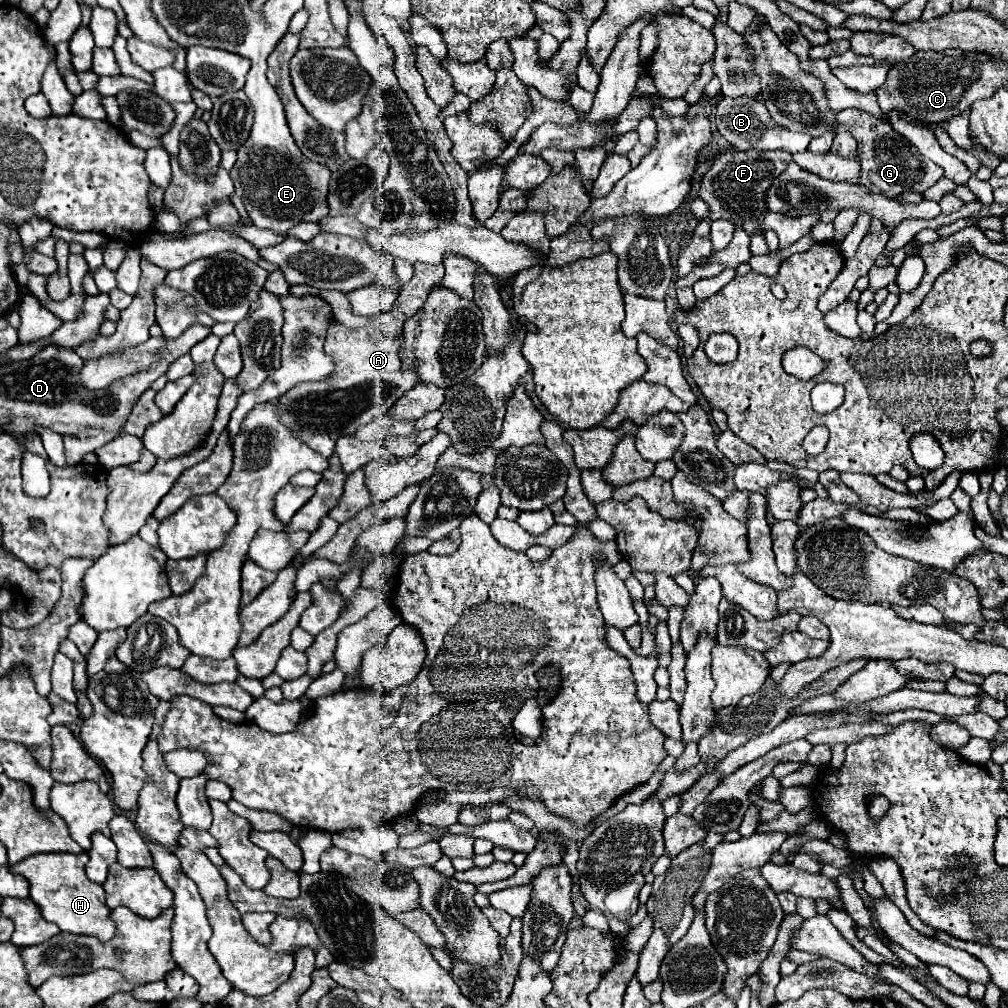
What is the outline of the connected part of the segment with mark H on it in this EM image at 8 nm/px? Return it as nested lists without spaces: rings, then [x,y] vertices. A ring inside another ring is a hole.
[[[37,854],[21,860],[13,870],[27,878],[31,886],[31,900],[39,906],[41,916],[49,922],[55,922],[61,932],[93,936],[99,942],[109,942],[115,938],[115,922],[111,920],[111,910],[105,906],[105,890],[101,884],[93,884],[85,874],[85,864],[89,862],[87,854]]]

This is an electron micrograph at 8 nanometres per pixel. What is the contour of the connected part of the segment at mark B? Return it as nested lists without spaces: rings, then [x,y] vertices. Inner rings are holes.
[[[741,96],[741,98],[721,98],[715,108],[715,124],[719,134],[737,150],[787,150],[787,152],[803,152],[807,150],[809,142],[813,140],[811,134],[795,132],[779,126],[765,104],[755,102],[753,98]]]

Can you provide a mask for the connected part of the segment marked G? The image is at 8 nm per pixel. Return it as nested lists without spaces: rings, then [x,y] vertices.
[[[845,108],[835,114],[837,130],[851,132],[851,136],[859,142],[859,160],[861,160],[861,184],[873,194],[885,194],[887,198],[895,198],[905,190],[925,192],[931,188],[941,176],[943,170],[935,166],[929,158],[921,156],[917,148],[899,136],[885,118],[873,118],[869,112],[861,112],[857,108]]]

